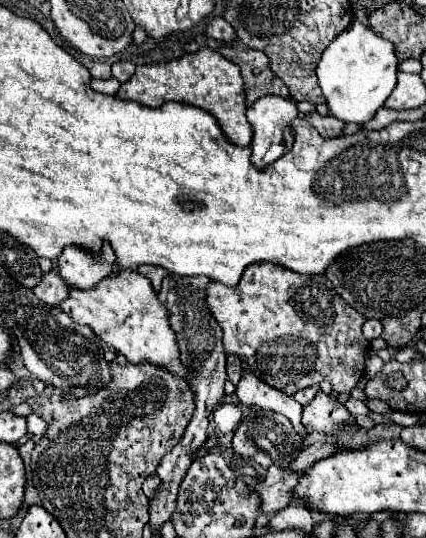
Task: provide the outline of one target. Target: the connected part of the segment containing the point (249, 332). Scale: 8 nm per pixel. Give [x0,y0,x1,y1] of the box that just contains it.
[206,263,368,395]

